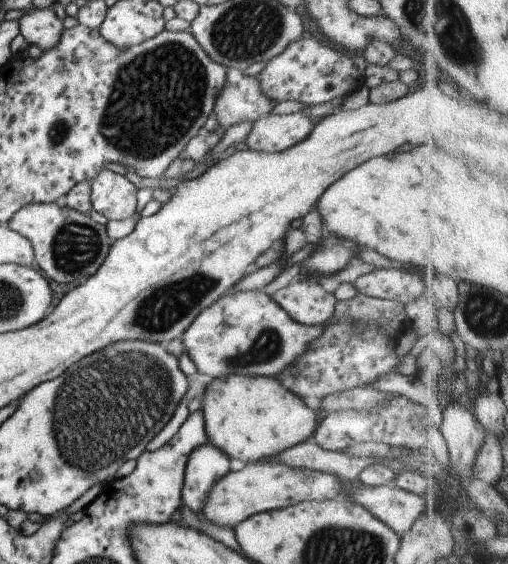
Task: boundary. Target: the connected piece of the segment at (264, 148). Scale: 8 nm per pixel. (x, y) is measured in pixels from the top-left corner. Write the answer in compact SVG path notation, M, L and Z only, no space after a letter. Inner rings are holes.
M306 113L268 114L253 123L246 145L259 152L279 152L306 139L314 125L314 119Z

